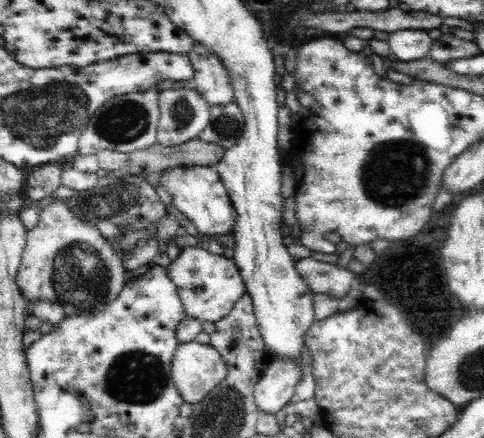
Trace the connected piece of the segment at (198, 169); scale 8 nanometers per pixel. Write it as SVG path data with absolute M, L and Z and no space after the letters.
M188 165L163 170L157 180L172 196L172 202L202 235L232 234L237 214L218 171L213 166Z

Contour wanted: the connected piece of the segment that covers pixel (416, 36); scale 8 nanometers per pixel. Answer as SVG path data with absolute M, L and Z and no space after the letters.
M401 30L389 34L391 57L401 62L414 62L429 57L432 38L427 31Z

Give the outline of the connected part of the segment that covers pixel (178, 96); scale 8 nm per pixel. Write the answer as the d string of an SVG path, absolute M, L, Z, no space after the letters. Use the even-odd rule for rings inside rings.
M187 87L158 92L159 123L156 144L178 146L209 127L210 105L196 89Z

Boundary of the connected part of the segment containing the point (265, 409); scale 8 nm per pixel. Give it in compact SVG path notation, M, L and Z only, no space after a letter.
M301 357L300 360L276 360L273 358L272 362L266 368L262 378L255 386L255 404L261 413L275 415L282 409L288 409L290 398L294 394L298 381L301 376Z

